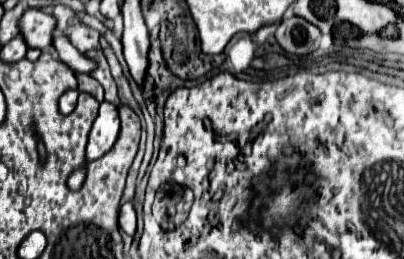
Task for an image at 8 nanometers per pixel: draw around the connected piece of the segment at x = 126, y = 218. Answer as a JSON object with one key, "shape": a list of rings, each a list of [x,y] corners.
{"shape":[[[124,203],[120,207],[118,225],[120,225],[120,231],[124,231],[126,235],[134,235],[134,231],[136,231],[136,211],[134,211],[132,203]]]}

